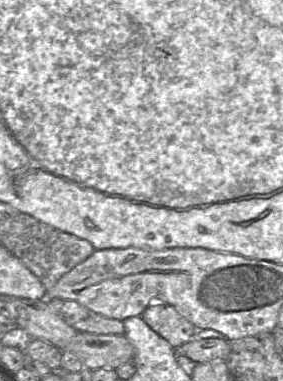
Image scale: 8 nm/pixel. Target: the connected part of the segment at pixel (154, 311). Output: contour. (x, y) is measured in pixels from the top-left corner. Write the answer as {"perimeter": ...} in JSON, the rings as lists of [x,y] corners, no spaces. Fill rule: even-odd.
{"perimeter":[[[156,301],[146,307],[140,316],[175,349],[195,338],[197,328],[169,303]]]}

